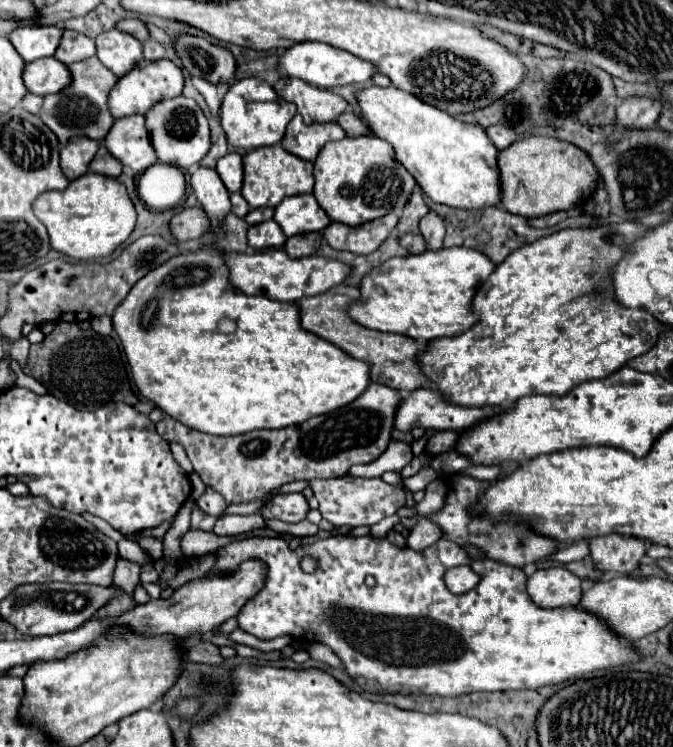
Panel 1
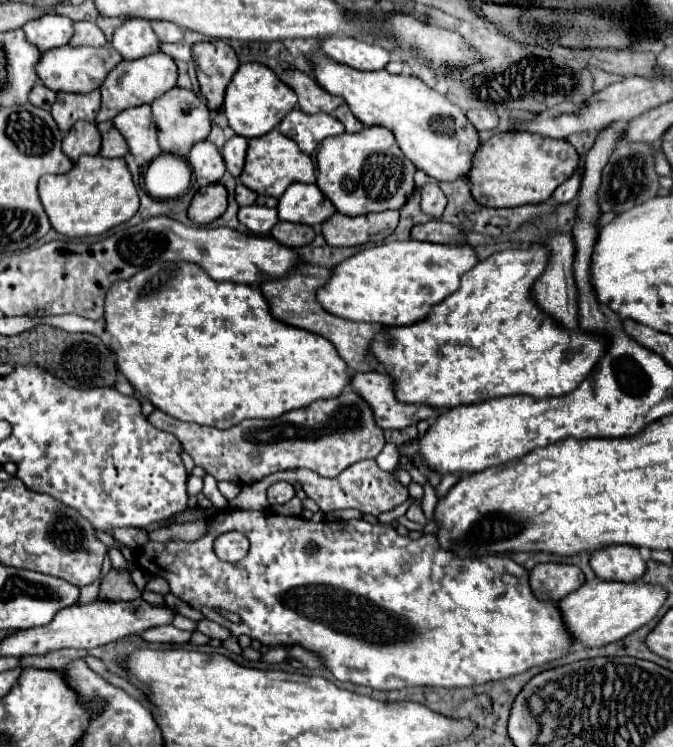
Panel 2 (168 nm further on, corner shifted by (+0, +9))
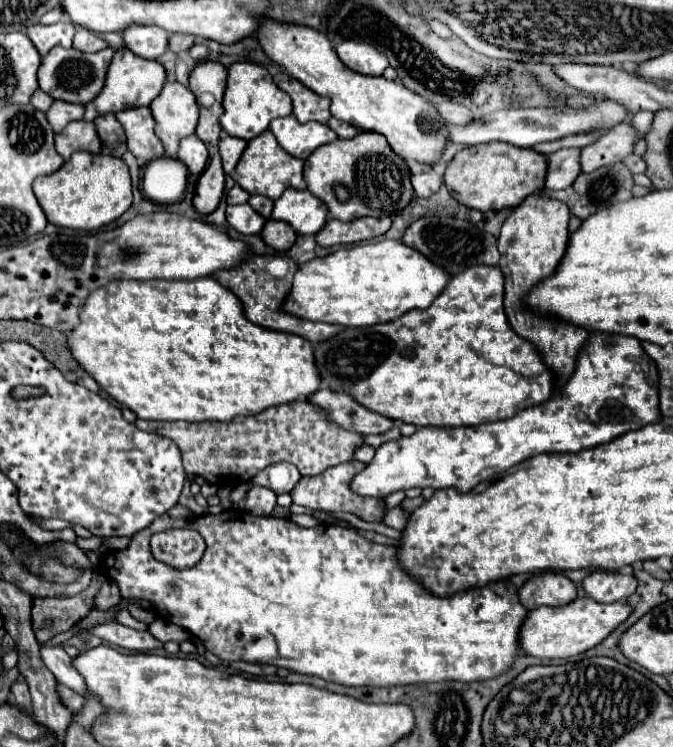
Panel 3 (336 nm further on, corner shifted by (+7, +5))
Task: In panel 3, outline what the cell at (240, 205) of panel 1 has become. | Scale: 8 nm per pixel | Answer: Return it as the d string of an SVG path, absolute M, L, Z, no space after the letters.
M235 185L231 191L229 191L229 195L227 195L227 203L229 205L239 205L239 203L247 203L249 201L249 193L245 193L239 185Z

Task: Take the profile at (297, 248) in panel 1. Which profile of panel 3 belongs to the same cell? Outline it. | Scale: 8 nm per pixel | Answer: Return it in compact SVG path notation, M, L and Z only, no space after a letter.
M269 219L261 231L261 237L275 251L289 251L297 239L297 233L287 223Z

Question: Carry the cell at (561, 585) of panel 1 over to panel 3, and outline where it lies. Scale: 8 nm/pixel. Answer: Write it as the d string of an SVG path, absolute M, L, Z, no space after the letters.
M553 571L531 575L519 589L519 601L529 611L541 605L565 605L575 597L575 585L565 575Z

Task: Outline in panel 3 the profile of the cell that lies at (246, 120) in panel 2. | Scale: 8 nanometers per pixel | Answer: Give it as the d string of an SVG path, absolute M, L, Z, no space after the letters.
M239 61L239 63L233 63L227 69L227 73L229 73L227 91L223 97L225 111L219 119L219 123L227 135L251 141L253 137L263 133L275 117L291 115L291 99L283 91L279 91L279 87L275 85L273 77L269 75L269 71L265 67L261 67L257 63L249 63L249 61Z

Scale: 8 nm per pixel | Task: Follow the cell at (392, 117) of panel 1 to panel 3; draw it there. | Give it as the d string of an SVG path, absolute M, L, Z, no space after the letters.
M271 21L271 23L263 23L263 27L259 27L259 43L261 43L263 51L267 53L267 57L273 59L275 63L283 65L289 75L295 75L295 79L299 79L305 87L311 87L311 91L315 91L323 97L329 97L333 117L343 119L363 131L383 133L391 145L391 149L405 161L419 161L423 165L435 165L443 157L447 143L449 143L449 129L445 123L439 123L437 109L425 97L417 95L415 91L403 87L397 81L387 81L385 77L367 77L367 75L353 73L333 53L333 45L323 37L323 33L311 31L309 27L295 27L295 25L283 25L283 23Z

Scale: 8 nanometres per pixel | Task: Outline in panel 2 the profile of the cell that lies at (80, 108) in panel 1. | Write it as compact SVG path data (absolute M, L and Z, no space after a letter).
M92 91L90 95L76 93L58 93L56 103L52 105L52 117L58 123L60 131L66 133L76 121L94 121L100 109L100 91Z

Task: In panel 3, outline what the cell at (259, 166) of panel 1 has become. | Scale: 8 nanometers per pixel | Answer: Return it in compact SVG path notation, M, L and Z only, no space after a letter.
M267 129L263 131L261 135L257 135L255 139L251 139L247 143L247 149L243 151L233 175L237 185L241 185L247 193L251 195L265 195L269 199L279 199L279 195L287 189L287 187L293 187L293 189L305 189L305 181L303 181L303 159L295 159L293 155L287 155L275 135Z

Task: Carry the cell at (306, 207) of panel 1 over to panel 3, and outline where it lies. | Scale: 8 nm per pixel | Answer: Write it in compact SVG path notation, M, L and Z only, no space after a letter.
M289 187L275 201L271 219L285 221L295 231L319 231L327 221L327 207L309 191Z

